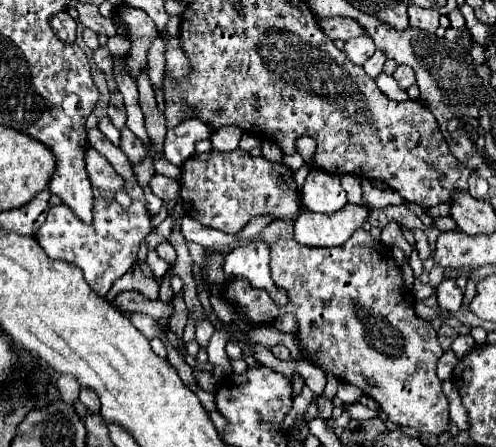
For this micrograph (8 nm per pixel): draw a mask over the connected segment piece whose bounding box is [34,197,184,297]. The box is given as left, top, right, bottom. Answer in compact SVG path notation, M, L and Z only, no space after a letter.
M94 197L92 223L90 225L80 223L80 219L72 213L72 209L68 205L64 205L64 203L50 205L44 227L40 227L34 237L40 243L40 247L46 251L46 255L50 255L52 259L64 259L64 261L70 261L70 263L78 265L84 271L86 283L100 297L104 297L110 291L112 283L118 277L122 277L128 269L134 267L140 241L153 232L157 232L168 239L172 233L174 223L178 219L181 220L183 215L182 202L177 201L174 213L168 215L157 229L153 229L144 201L134 199L128 209L122 209L118 205L118 201L112 199L112 197Z

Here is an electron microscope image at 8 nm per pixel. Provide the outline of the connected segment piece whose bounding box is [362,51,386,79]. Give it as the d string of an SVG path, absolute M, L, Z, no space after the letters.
M376 51L362 67L364 67L364 71L366 71L366 75L368 77L376 77L378 73L382 73L382 67L384 67L384 61L386 61L386 55L382 53L382 51Z

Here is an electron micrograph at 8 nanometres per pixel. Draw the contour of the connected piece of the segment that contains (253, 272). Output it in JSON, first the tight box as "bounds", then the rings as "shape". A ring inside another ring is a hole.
{"bounds":[224,241,289,307],"shape":[[[260,241],[250,243],[226,255],[224,275],[226,281],[244,279],[252,289],[268,289],[276,305],[283,307],[289,302],[288,297],[283,289],[274,287],[268,263],[270,263],[270,247]]]}

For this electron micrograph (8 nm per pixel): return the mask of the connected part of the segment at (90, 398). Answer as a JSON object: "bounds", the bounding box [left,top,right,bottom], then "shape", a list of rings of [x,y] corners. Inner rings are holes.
{"bounds":[80,387,100,413],"shape":[[[82,387],[80,389],[80,401],[92,411],[92,413],[98,413],[100,411],[100,401],[98,401],[98,395],[92,391],[92,389],[86,389]]]}

